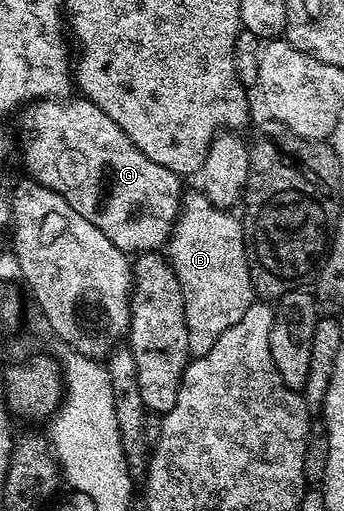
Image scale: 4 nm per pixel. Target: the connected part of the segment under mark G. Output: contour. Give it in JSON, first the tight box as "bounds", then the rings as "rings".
{"bounds":[22,96,184,256],"rings":[[[81,96],[73,100],[39,100],[26,112],[26,119],[22,122],[26,129],[22,162],[37,185],[48,186],[59,194],[84,216],[84,220],[96,224],[96,228],[100,228],[100,232],[104,232],[104,236],[108,236],[108,240],[112,240],[112,244],[128,256],[139,252],[158,252],[169,243],[184,197],[183,179],[179,175],[148,160],[148,156],[144,156],[144,152],[128,140],[126,133],[110,116]]]}

